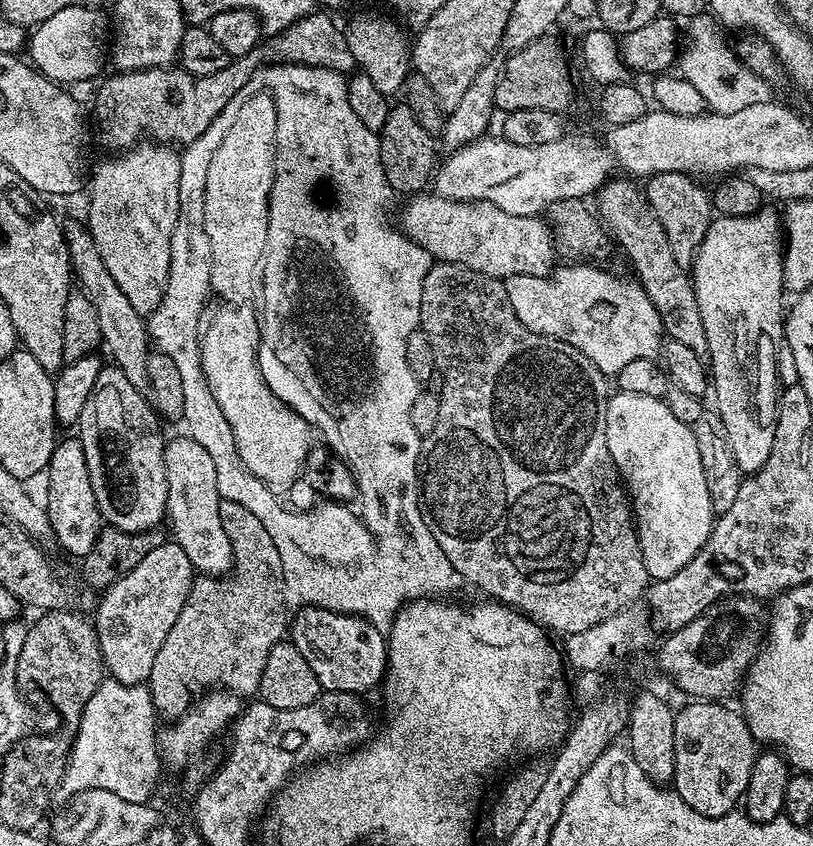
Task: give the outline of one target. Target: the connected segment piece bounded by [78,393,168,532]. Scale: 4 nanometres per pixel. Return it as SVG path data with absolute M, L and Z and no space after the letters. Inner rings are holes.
M91 394L86 398L86 407L82 410L82 418L78 425L78 439L82 450L86 450L86 470L90 470L90 486L94 486L94 498L98 498L98 510L101 521L105 525L117 528L123 532L150 532L161 527L166 520L168 499L166 498L166 462L164 461L164 445L166 436L163 431L156 436L148 436L148 444L142 442L134 446L132 450L132 464L130 474L136 474L136 512L130 512L130 516L118 516L112 508L112 504L106 498L106 492L102 492L102 474L98 470L98 448L94 448L94 404L98 404L100 396Z

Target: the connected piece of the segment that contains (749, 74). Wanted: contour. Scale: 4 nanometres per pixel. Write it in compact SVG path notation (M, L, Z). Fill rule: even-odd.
M708 14L691 17L692 37L687 37L678 56L678 72L686 82L697 88L702 94L705 105L714 112L733 112L746 110L746 106L758 106L758 102L773 99L773 85L745 66L731 47L720 41L716 33L717 25ZM716 27L716 28L715 28ZM688 44L688 45L687 45Z

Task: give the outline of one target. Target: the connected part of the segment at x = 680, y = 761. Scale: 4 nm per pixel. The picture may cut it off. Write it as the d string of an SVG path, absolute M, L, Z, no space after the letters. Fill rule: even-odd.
M688 702L684 709L676 712L674 722L674 778L671 787L690 810L698 810L698 814L710 818L725 816L743 801L758 755L758 741L750 734L748 721L737 709L735 712L728 706L724 702Z

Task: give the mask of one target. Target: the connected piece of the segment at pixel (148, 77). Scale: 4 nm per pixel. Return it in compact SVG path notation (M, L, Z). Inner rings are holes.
M324 10L300 16L280 33L269 35L251 52L229 59L218 74L193 77L172 66L115 74L96 92L96 128L100 131L101 142L108 148L116 148L112 150L127 150L145 138L169 146L190 144L205 133L226 104L250 84L257 69L265 65L301 64L341 74L351 73L357 65L346 44L344 28L328 16L331 15Z

